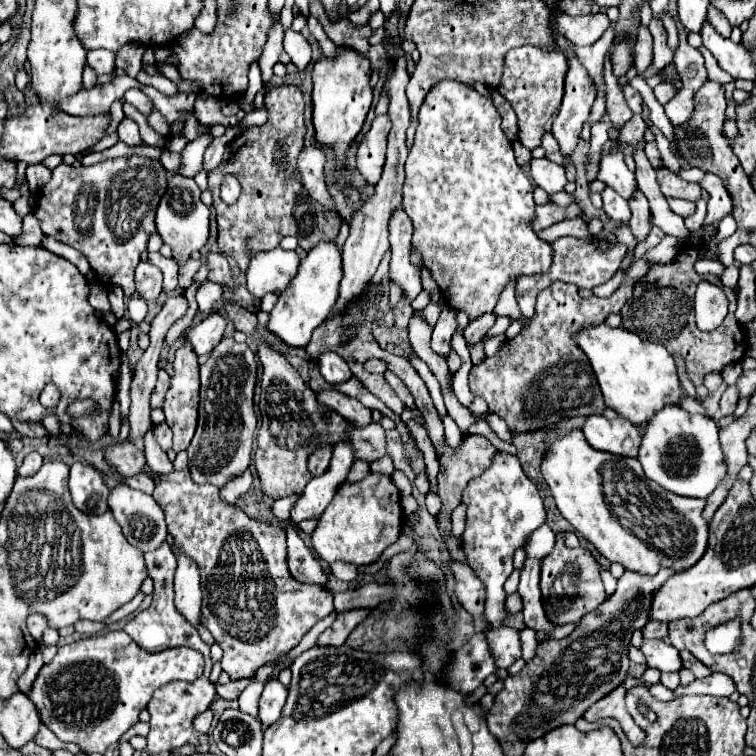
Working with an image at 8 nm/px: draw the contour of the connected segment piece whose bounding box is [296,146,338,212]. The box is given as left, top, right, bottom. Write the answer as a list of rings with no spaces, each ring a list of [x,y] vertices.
[[[308,146],[298,156],[296,172],[300,174],[300,184],[308,192],[310,198],[314,198],[316,202],[320,202],[324,210],[338,212],[332,196],[328,194],[326,182],[324,182],[324,164],[326,164],[326,152],[324,152],[324,148]]]

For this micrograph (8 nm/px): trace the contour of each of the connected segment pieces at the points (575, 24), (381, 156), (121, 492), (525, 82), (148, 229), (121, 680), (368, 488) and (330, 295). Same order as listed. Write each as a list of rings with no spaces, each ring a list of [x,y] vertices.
[[[552,14],[550,28],[570,40],[574,46],[588,46],[594,44],[604,30],[610,26],[606,14],[586,14],[586,16],[566,16],[566,14]]]
[[[388,114],[376,116],[370,132],[364,136],[364,140],[358,148],[358,154],[356,154],[358,170],[372,186],[380,180],[380,174],[382,174],[382,166],[384,166],[384,160],[386,160],[388,132],[390,132]]]
[[[120,482],[116,488],[112,488],[108,504],[110,504],[110,510],[112,510],[114,518],[116,518],[116,522],[120,524],[126,540],[132,546],[136,546],[138,550],[150,552],[150,550],[160,548],[162,542],[166,542],[168,530],[166,530],[164,512],[162,512],[162,508],[156,504],[156,500],[152,496],[148,496],[144,492],[138,492],[138,490],[132,490],[124,482]]]
[[[520,46],[506,54],[504,58],[504,72],[498,92],[512,104],[518,116],[518,140],[528,148],[534,150],[540,146],[542,134],[550,130],[554,116],[562,104],[564,96],[564,78],[568,72],[566,54],[560,50],[542,50],[536,46]]]
[[[124,156],[112,160],[100,160],[94,166],[70,166],[60,164],[52,170],[52,178],[40,188],[34,216],[40,222],[40,228],[46,236],[52,236],[76,250],[80,250],[86,258],[94,274],[104,286],[120,286],[124,294],[134,296],[134,270],[140,262],[140,254],[146,250],[150,234],[156,232],[156,208],[166,192],[166,170],[158,160],[150,160],[146,156]]]
[[[112,630],[100,636],[82,638],[72,644],[60,646],[54,660],[50,664],[44,664],[32,684],[32,690],[28,692],[28,698],[34,702],[40,722],[48,726],[62,742],[76,744],[84,754],[100,752],[104,754],[110,744],[116,744],[120,736],[138,722],[140,710],[146,708],[146,704],[152,698],[152,692],[170,682],[170,680],[184,680],[193,682],[204,671],[204,658],[202,654],[191,648],[172,648],[162,650],[158,654],[144,652],[140,646],[130,640],[130,636],[124,630]]]
[[[372,472],[358,484],[342,484],[338,488],[336,496],[318,520],[318,526],[312,534],[312,546],[328,564],[340,560],[364,566],[376,562],[380,554],[398,540],[400,528],[402,508],[398,488],[394,486],[392,478]]]
[[[322,242],[310,250],[310,254],[300,262],[298,276],[290,282],[290,288],[278,296],[276,306],[270,310],[270,320],[266,328],[278,336],[284,344],[292,348],[306,348],[316,326],[326,320],[326,312],[334,306],[338,298],[338,280],[342,280],[342,252],[336,242]]]

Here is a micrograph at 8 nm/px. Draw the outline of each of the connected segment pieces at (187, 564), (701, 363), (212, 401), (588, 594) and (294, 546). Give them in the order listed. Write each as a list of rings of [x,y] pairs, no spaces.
[[[178,552],[178,570],[174,578],[174,606],[194,628],[202,622],[202,592],[200,592],[200,572],[192,560],[186,560]]]
[[[686,248],[676,254],[676,258],[670,264],[654,264],[650,266],[648,276],[644,276],[636,286],[634,286],[634,296],[624,304],[620,310],[622,316],[622,326],[628,332],[638,334],[642,340],[650,342],[660,342],[670,354],[682,354],[686,360],[686,370],[688,376],[692,378],[694,386],[700,386],[704,382],[704,376],[710,372],[722,372],[724,366],[738,362],[744,352],[746,352],[746,332],[744,326],[734,318],[736,310],[736,296],[732,288],[722,286],[724,294],[730,300],[730,312],[726,320],[722,322],[720,328],[712,332],[700,332],[694,320],[694,302],[692,294],[696,284],[700,280],[708,282],[720,282],[718,276],[698,276],[694,272],[694,262],[700,258],[698,248]]]
[[[224,336],[212,350],[210,358],[200,366],[200,408],[198,428],[188,446],[190,474],[198,484],[214,484],[222,488],[230,478],[238,476],[252,462],[252,442],[256,430],[254,414],[254,386],[256,360],[246,344]]]
[[[562,534],[556,536],[554,552],[546,556],[546,560],[542,562],[540,590],[542,590],[542,602],[544,602],[546,616],[556,626],[578,622],[584,614],[596,610],[606,600],[598,562],[586,548],[566,548]]]
[[[288,524],[286,536],[288,536],[288,568],[290,568],[290,574],[298,582],[326,586],[328,584],[328,576],[324,574],[322,566],[312,556],[312,552],[304,544],[304,540],[300,538],[298,530],[294,528],[294,524]]]

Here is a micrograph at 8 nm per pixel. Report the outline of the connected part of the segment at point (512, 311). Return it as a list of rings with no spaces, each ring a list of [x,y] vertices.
[[[510,280],[508,286],[504,288],[504,292],[500,294],[500,300],[494,308],[494,316],[500,318],[500,316],[508,316],[508,318],[519,320],[523,327],[527,324],[527,319],[520,312],[518,308],[518,302],[516,302],[516,296],[514,296],[514,288],[516,288],[516,280]]]

